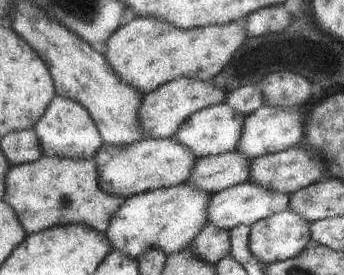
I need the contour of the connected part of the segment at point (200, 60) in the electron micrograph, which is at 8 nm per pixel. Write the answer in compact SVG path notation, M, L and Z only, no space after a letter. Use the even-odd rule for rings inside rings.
M130 17L105 43L105 56L123 83L130 84L145 95L182 77L209 81L225 67L245 38L246 23L243 17L225 25L197 29L179 29L155 17Z

